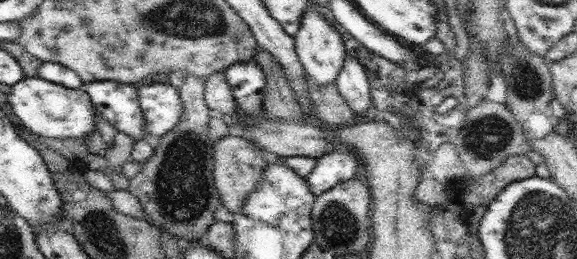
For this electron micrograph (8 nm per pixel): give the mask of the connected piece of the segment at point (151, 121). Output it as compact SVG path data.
M140 83L138 99L145 118L145 139L156 143L161 136L175 128L183 115L178 89L167 83Z

